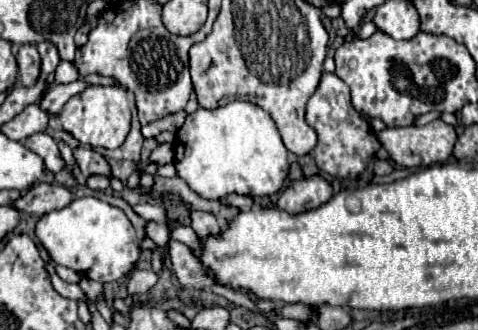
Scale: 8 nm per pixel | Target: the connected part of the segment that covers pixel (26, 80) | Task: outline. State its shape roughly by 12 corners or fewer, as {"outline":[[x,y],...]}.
{"outline":[[20,45],[16,51],[22,85],[32,85],[40,75],[36,45]]}

